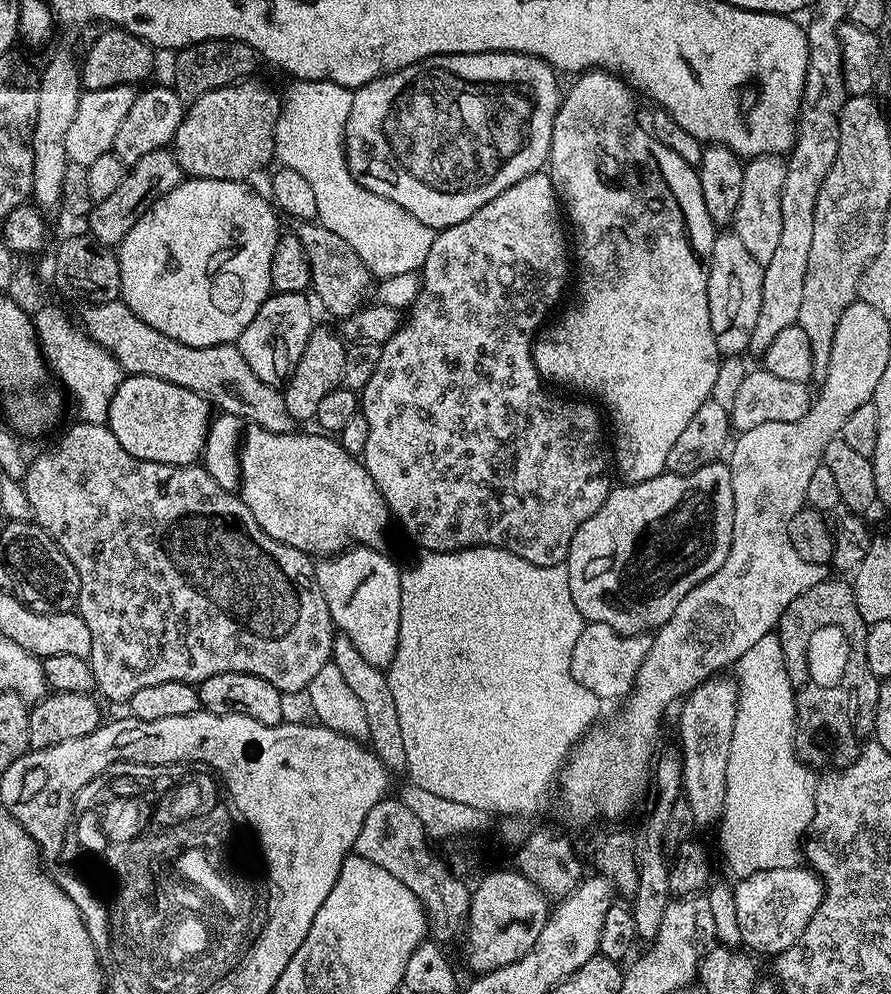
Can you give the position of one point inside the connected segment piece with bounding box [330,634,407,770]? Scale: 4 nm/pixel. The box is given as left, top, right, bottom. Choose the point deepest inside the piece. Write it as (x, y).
(369, 684)

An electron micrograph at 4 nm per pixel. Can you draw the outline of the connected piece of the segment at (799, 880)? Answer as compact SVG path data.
M807 866L775 868L737 879L733 896L734 911L738 914L738 930L742 930L744 944L753 953L779 954L794 946L794 942L802 938L802 930L810 926L810 918L814 918L824 897L824 884Z

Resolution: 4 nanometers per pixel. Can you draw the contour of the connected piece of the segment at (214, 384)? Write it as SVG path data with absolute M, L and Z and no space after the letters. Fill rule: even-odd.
M111 300L105 304L88 304L85 312L78 316L88 337L104 347L120 364L125 373L133 376L149 376L150 378L162 378L166 382L174 382L174 386L182 386L186 390L194 390L205 400L220 407L221 413L230 416L241 416L252 424L262 426L271 432L293 431L294 421L286 410L284 393L275 384L262 382L254 370L242 358L239 347L236 344L219 344L218 346L186 346L182 342L174 342L174 338L166 338L166 334L158 334L154 326L146 326L130 306L126 306L123 300Z

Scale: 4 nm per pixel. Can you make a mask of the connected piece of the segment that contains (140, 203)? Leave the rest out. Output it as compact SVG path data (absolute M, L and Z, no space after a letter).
M159 148L146 154L146 158L138 158L138 162L125 171L122 186L118 186L118 190L114 190L110 198L102 198L102 202L92 205L92 210L86 217L89 228L87 231L92 239L100 244L120 245L126 238L130 226L134 226L134 222L142 218L144 211L155 200L160 200L166 194L170 194L170 190L177 188L185 176L184 171L180 169L180 163L176 161L175 151L168 148Z

